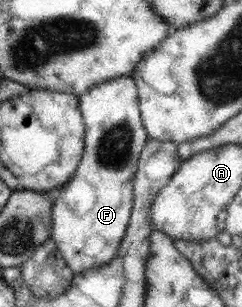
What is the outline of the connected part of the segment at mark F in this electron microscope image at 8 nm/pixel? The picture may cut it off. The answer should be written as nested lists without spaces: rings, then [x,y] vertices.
[[[121,76],[104,81],[82,93],[79,108],[85,125],[84,152],[74,177],[60,188],[52,199],[52,234],[51,238],[66,264],[74,274],[80,274],[100,265],[107,265],[118,254],[122,244],[133,207],[133,188],[137,172],[137,162],[146,142],[147,130],[142,125],[139,96],[132,76]]]

